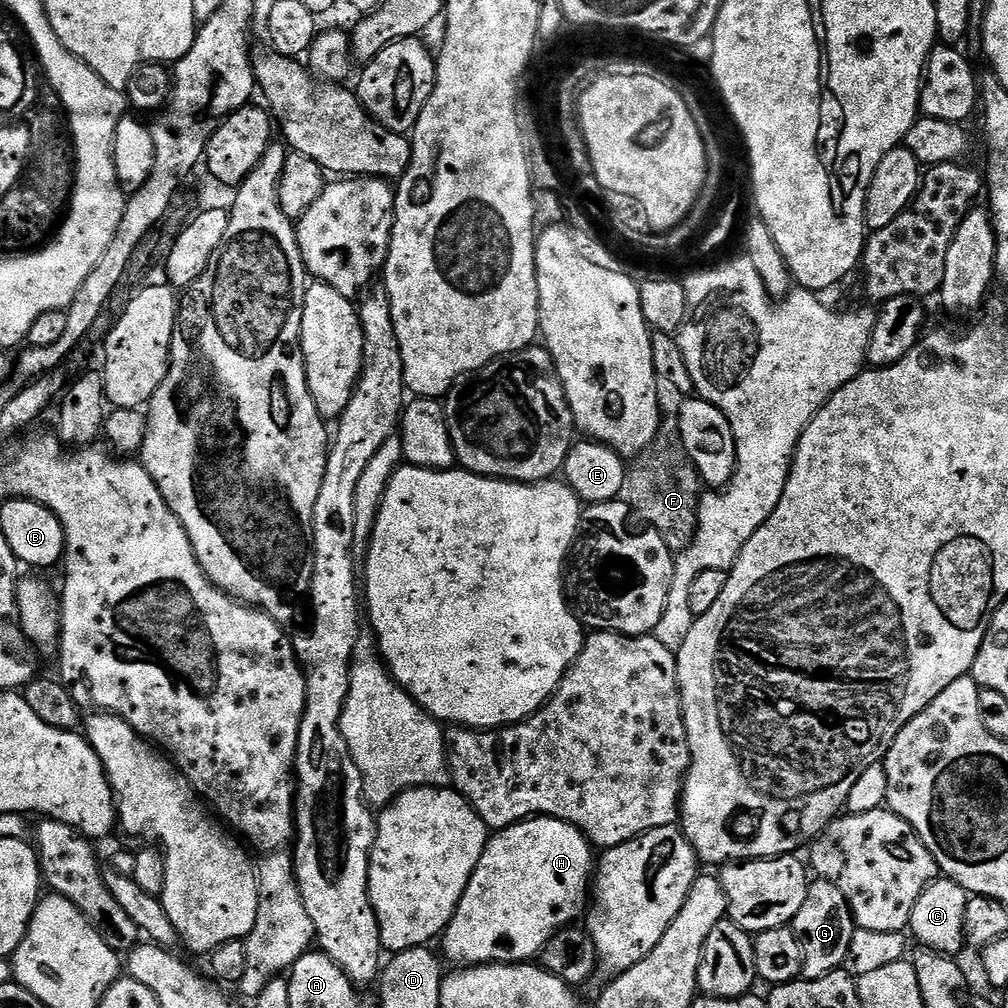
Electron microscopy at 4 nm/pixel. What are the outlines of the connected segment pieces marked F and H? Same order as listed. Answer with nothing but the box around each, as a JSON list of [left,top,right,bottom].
[[624,418,702,554],[442,816,594,966]]

